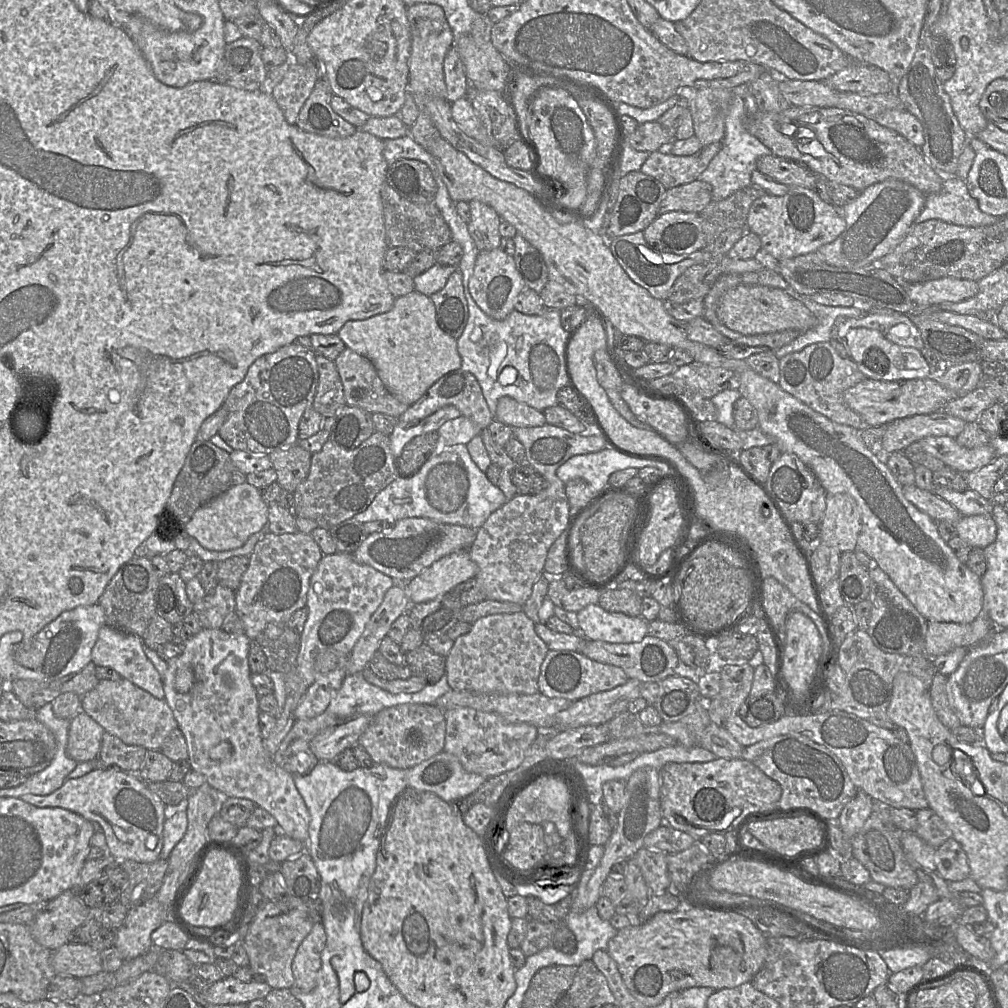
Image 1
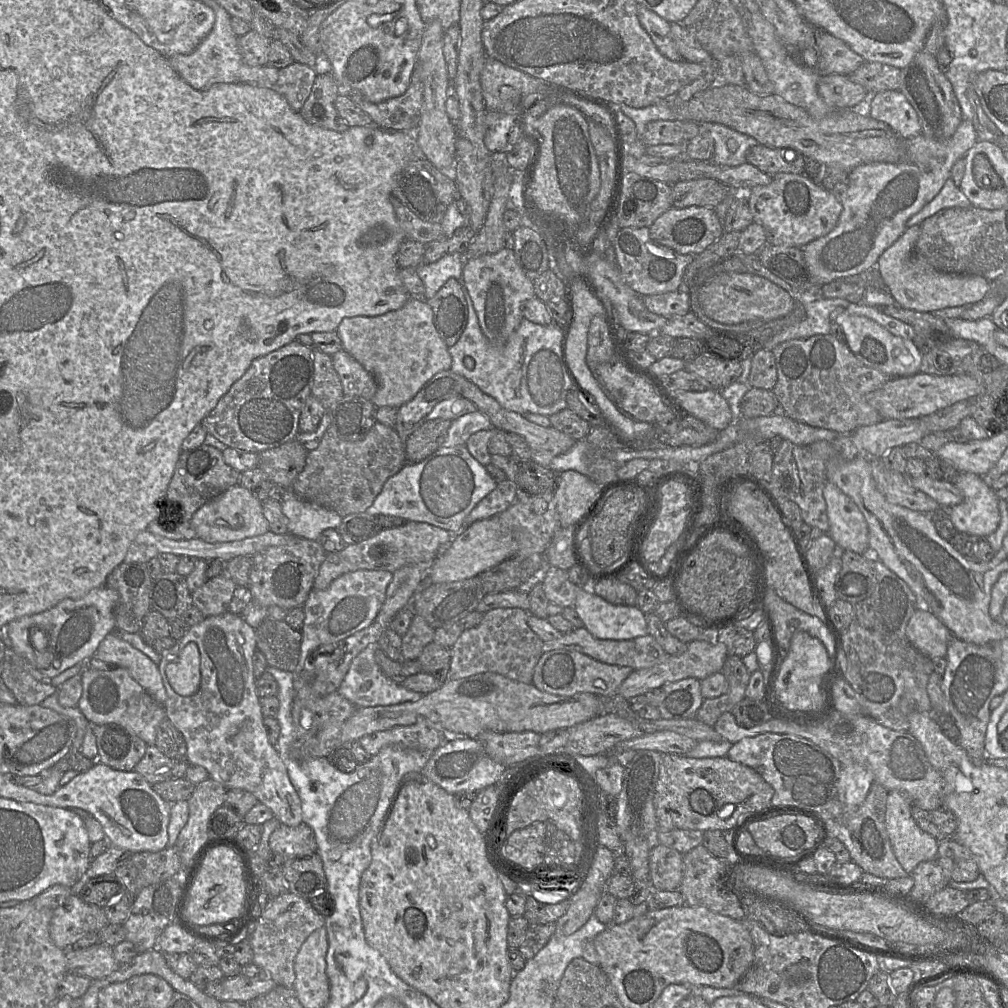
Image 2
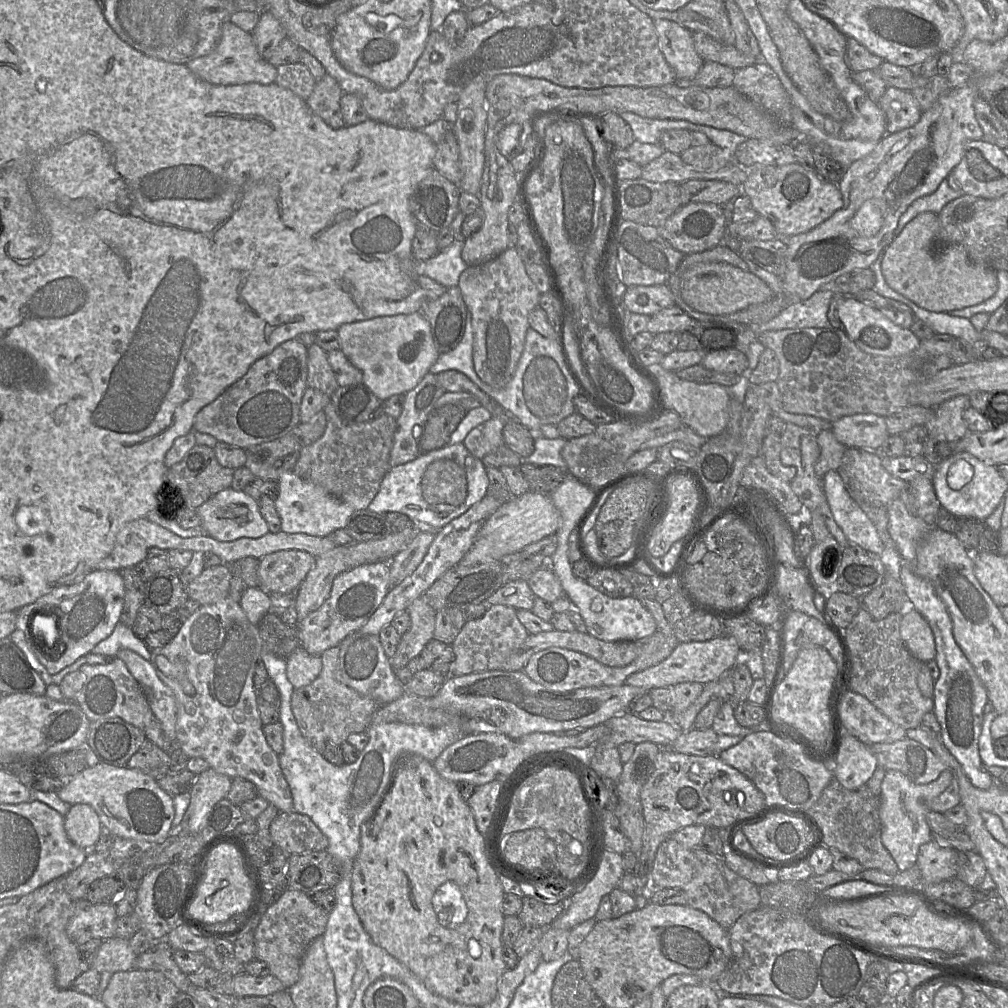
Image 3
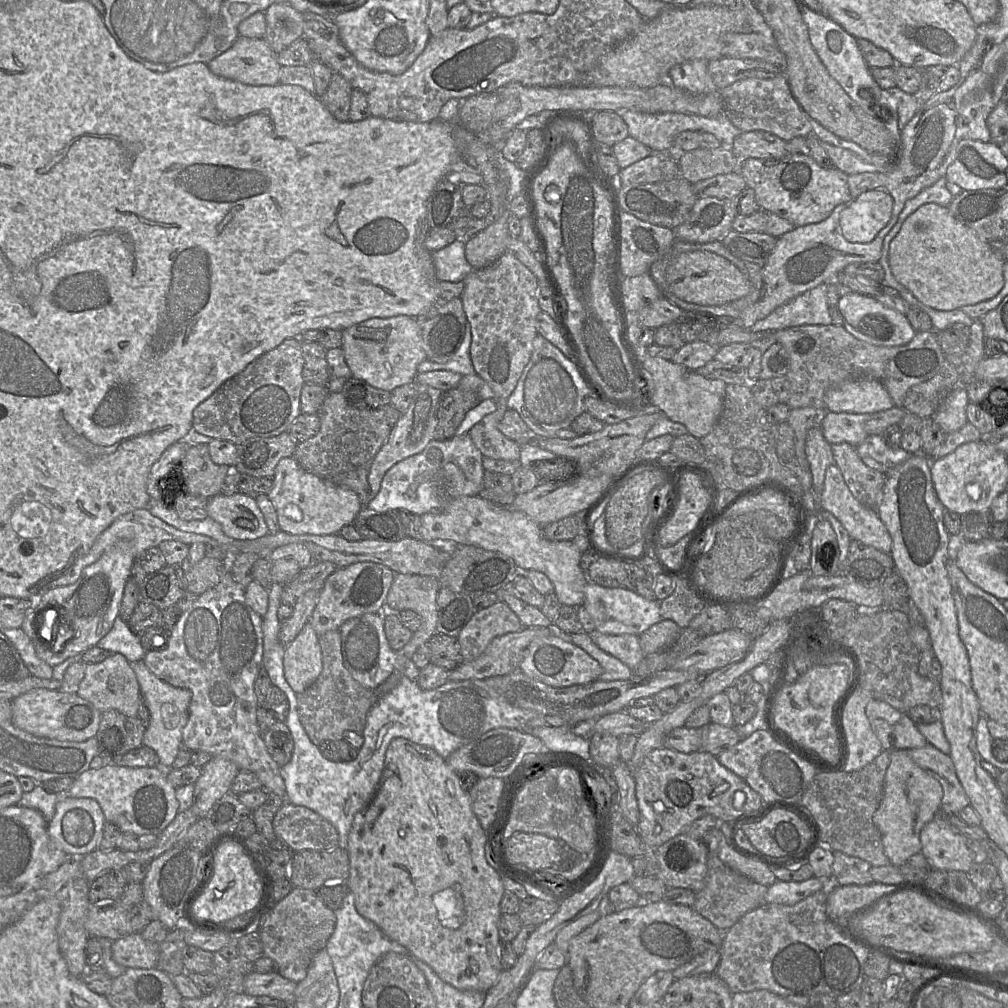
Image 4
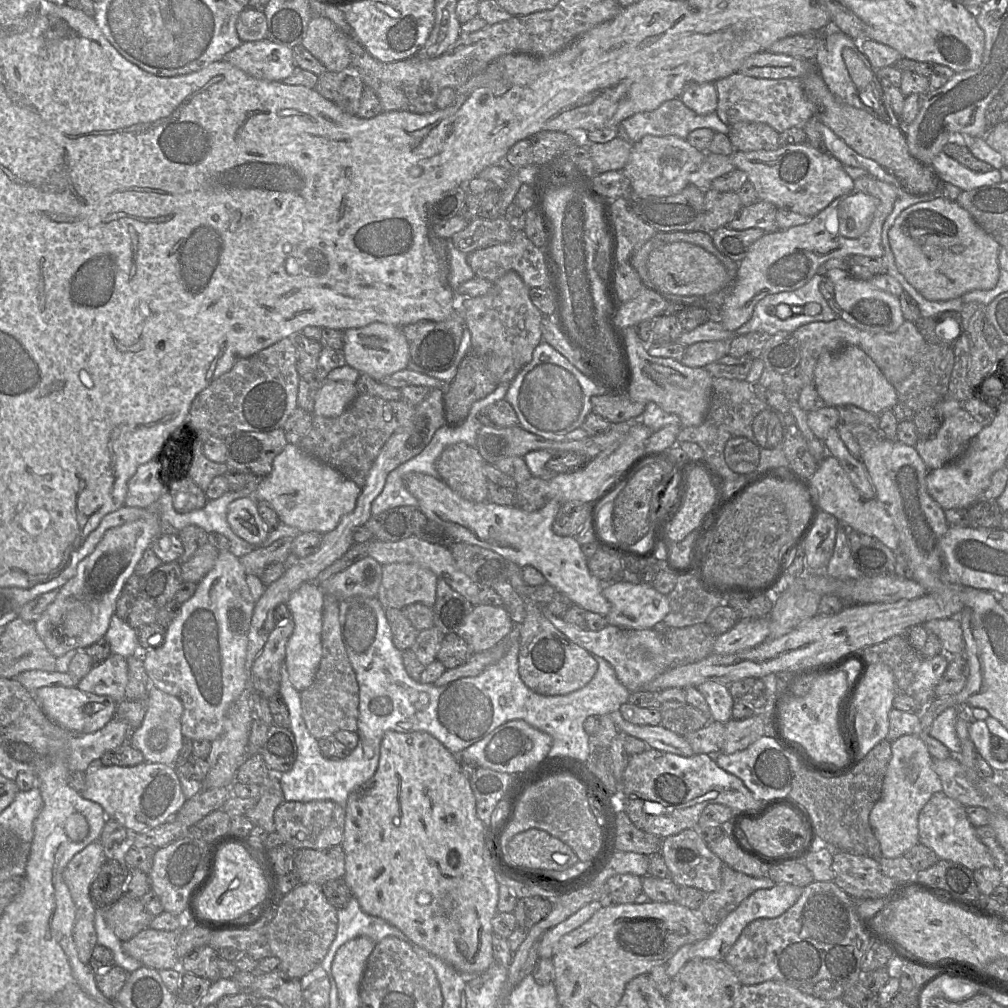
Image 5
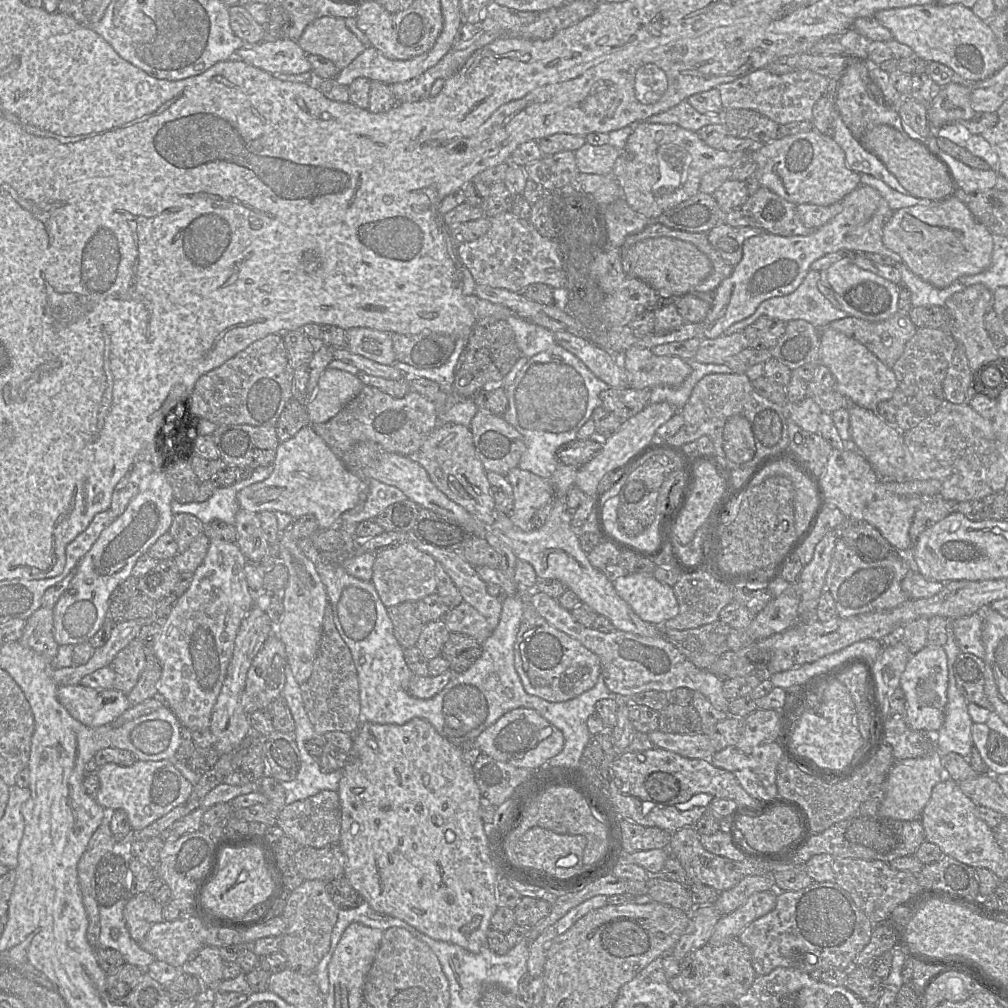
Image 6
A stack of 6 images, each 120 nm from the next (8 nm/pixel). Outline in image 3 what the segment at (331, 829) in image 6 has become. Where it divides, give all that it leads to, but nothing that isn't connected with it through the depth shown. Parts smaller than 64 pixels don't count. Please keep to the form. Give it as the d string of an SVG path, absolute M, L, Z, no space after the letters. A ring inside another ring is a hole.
M280 812L272 821L270 835L274 845L290 855L313 851L327 851L328 838L305 814Z

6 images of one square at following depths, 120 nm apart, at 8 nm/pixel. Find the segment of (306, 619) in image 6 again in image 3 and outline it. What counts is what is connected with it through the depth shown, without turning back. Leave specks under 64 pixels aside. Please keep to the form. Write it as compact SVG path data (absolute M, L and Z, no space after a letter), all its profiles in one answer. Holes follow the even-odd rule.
M302 646L297 647L286 659L287 678L295 689L311 684L321 670L321 656L308 653Z

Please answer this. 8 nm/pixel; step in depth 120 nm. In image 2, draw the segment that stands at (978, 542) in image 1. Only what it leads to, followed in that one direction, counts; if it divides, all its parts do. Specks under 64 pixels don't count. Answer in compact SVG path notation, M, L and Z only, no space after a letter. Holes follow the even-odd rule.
M958 473L954 479L954 485L960 490L963 495L963 501L952 507L942 507L946 509L948 516L950 517L956 531L964 532L970 535L977 536L981 539L988 537L994 533L998 527L1000 520L999 512L999 498L982 476L973 473Z

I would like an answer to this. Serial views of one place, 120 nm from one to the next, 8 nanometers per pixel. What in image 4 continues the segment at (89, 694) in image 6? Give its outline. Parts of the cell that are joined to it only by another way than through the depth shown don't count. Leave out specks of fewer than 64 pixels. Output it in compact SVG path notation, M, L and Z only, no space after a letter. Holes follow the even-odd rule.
M34 689L12 700L14 723L35 736L61 741L83 742L95 737L102 712L77 693L62 690Z

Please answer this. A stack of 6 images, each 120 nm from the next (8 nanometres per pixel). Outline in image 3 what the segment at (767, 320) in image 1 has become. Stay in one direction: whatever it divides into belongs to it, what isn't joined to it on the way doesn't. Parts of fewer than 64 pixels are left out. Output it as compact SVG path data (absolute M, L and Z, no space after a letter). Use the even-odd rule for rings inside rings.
M698 263L683 274L681 296L687 305L699 312L726 315L771 300L773 291L754 274L730 264Z

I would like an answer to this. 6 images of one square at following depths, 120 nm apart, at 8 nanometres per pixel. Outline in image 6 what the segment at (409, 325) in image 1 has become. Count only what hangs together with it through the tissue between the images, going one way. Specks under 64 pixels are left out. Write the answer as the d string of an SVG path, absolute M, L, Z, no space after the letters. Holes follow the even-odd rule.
M352 328L346 330L348 349L374 362L393 366L396 355L391 333L371 328Z

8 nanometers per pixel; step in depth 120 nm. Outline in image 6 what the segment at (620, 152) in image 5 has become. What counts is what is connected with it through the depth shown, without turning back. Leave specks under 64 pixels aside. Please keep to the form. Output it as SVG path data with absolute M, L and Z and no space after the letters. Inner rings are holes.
M586 142L574 152L578 170L582 173L611 175L620 151L608 143L594 146Z

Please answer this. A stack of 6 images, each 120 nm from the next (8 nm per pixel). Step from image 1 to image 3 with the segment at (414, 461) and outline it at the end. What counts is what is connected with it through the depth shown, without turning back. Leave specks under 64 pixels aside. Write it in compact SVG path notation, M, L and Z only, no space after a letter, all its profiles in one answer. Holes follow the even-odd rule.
M453 403L433 408L418 440L421 453L447 446L452 433L467 413L464 407Z

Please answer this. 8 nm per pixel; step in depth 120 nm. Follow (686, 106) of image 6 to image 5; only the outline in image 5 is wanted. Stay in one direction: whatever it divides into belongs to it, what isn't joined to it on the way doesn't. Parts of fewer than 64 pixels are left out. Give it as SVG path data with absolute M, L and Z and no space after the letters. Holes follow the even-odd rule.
M679 98L663 103L654 111L636 113L620 125L632 143L640 141L646 135L686 139L691 132L702 128L711 129L715 133L729 133L729 127L719 119L716 112L698 115Z

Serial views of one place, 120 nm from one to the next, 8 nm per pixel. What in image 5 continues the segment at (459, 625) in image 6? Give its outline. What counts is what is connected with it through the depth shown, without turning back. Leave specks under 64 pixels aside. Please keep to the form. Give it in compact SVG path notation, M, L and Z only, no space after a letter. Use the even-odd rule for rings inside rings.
M479 604L457 629L457 635L466 641L473 653L495 646L515 627L504 606Z

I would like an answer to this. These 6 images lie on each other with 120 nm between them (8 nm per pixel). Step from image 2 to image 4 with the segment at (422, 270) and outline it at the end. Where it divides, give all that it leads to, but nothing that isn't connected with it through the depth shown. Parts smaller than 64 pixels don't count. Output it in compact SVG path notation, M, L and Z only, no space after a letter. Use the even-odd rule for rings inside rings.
M458 239L433 252L432 258L439 281L459 282L474 270L466 259L465 243Z

